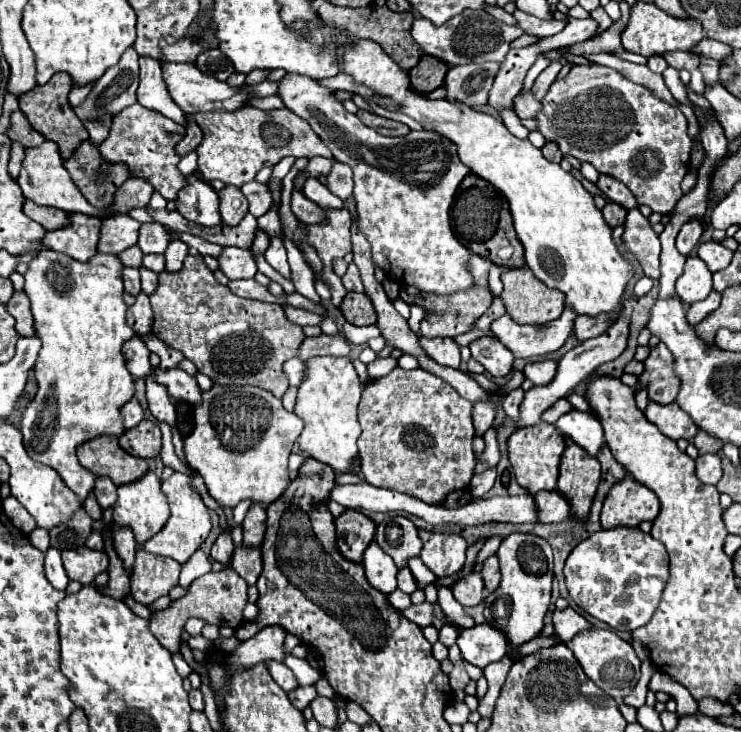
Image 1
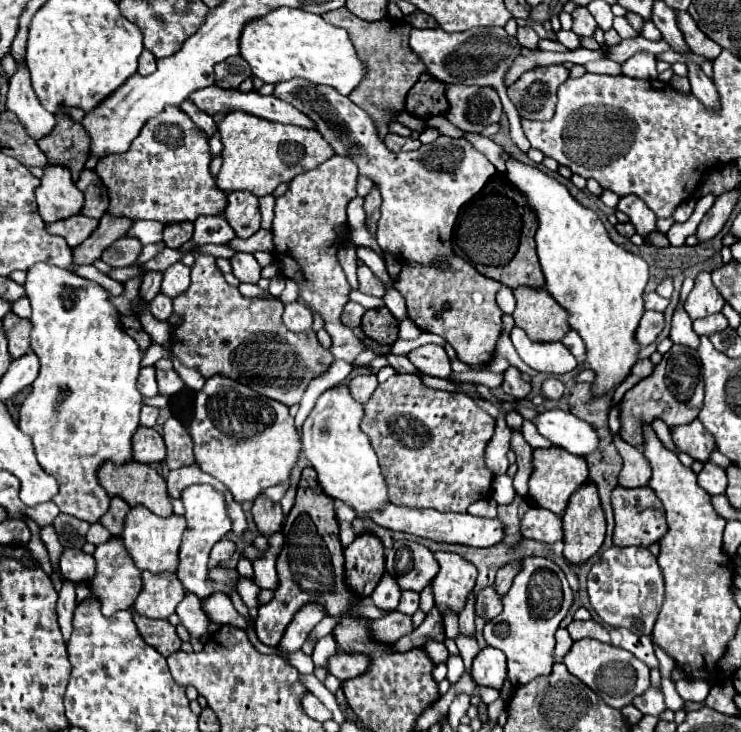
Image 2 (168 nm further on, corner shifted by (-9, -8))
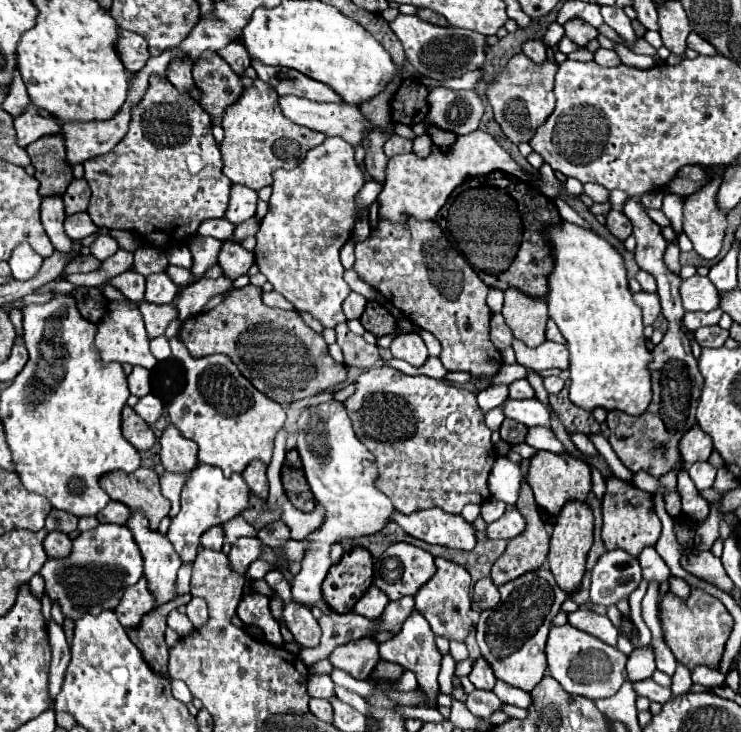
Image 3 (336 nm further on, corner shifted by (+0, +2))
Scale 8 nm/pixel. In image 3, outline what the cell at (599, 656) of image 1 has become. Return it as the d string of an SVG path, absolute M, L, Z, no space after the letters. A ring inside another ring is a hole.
M570 624L552 626L546 642L546 658L548 658L548 674L556 678L566 692L576 696L586 696L592 700L614 696L620 686L628 680L626 660L628 656L618 648L590 636Z

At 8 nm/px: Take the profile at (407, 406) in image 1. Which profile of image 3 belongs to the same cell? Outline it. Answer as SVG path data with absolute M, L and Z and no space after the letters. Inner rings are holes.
M376 366L358 376L356 392L344 404L348 416L352 418L358 440L376 458L374 462L378 468L376 486L392 500L398 512L412 514L416 510L438 506L446 512L460 514L468 502L482 504L484 500L490 498L486 480L496 460L496 450L490 442L492 430L484 424L484 414L478 408L474 392L444 384L442 380L434 380L430 376L408 376L390 366ZM364 422L378 424L376 432L380 434L370 436L372 432L364 430Z

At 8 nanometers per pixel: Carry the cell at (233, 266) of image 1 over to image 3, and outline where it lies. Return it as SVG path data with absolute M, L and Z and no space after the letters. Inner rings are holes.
M224 242L220 256L218 256L218 264L222 266L228 278L236 280L238 276L250 270L250 266L254 264L254 254L244 250L238 242Z

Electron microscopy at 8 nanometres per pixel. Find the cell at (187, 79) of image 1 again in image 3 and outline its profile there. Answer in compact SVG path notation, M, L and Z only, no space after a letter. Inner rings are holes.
M280 96L278 106L282 114L298 126L322 132L326 136L340 136L352 146L358 146L360 140L372 124L368 124L356 106L348 104L320 104L302 100L298 96Z

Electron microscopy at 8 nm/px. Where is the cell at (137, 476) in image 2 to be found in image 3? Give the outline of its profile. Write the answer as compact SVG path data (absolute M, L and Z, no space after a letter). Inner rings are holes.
M140 466L136 472L130 472L130 474L128 472L110 472L100 478L100 486L102 486L102 490L108 492L108 496L112 500L120 500L120 502L128 504L128 508L132 508L132 510L142 508L146 512L146 518L150 520L152 528L158 528L160 520L170 512L170 500L166 500L160 492L156 470Z

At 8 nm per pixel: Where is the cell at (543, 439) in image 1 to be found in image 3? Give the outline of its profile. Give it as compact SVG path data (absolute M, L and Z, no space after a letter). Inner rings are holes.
M538 450L530 458L528 484L532 486L536 504L550 514L558 514L568 500L586 500L588 492L592 490L590 466L584 460L578 460L570 454L554 454L554 452Z

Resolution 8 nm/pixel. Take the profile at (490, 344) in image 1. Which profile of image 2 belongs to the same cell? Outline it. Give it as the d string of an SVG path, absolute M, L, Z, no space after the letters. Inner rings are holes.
M513 366L505 372L505 382L503 382L501 388L509 396L513 396L515 400L525 400L529 396L529 392L531 392L531 384L529 382L523 382L521 380L521 372L517 368L513 368Z

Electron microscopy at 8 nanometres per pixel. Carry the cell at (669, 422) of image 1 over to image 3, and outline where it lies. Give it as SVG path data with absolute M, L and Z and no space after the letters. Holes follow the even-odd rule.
M696 424L696 428L690 428L690 432L682 436L682 444L678 448L684 458L684 466L690 466L694 462L708 460L712 452L712 438Z

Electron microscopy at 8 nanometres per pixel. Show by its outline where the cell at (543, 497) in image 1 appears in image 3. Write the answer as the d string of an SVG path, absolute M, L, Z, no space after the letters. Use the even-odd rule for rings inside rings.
M514 508L512 512L506 512L500 520L488 524L486 532L488 532L488 538L516 538L522 530L526 530L526 518Z

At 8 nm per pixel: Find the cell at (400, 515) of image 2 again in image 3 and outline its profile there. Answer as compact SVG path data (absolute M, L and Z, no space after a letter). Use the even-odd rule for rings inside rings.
M426 508L412 514L392 512L394 520L404 532L428 544L440 544L458 550L472 550L476 546L476 528L462 516L442 512L442 508Z

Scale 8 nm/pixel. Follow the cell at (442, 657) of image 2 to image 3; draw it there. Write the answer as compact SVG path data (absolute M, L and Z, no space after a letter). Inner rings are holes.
M414 608L414 612L408 616L406 624L402 624L400 634L396 634L394 638L390 638L388 642L384 642L380 646L380 658L382 660L390 660L390 662L398 662L400 666L404 666L406 670L416 672L418 678L418 686L426 692L426 696L430 698L432 706L436 706L436 694L438 694L438 672L440 672L440 660L442 654L436 646L436 636L434 632L430 632L430 624L426 624L426 618Z

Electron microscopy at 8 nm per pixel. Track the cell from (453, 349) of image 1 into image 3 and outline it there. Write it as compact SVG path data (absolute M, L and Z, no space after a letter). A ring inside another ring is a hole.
M404 334L394 338L394 342L390 344L390 352L394 358L406 360L412 366L422 366L428 358L428 348L420 334Z

